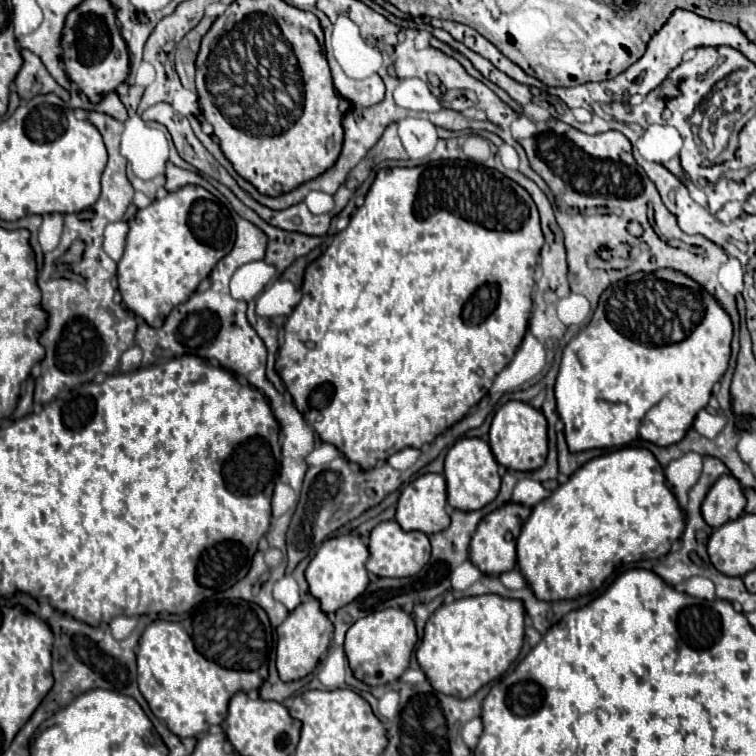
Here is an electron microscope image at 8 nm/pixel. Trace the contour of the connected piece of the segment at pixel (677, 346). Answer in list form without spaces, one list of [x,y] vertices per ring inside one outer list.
[[[659,268],[655,272],[635,272],[627,276],[625,280],[619,280],[611,284],[599,298],[599,306],[591,318],[591,322],[565,346],[557,382],[555,382],[555,398],[557,398],[557,412],[565,424],[565,438],[571,452],[591,450],[591,448],[621,448],[631,442],[653,442],[657,446],[671,446],[677,444],[687,430],[691,428],[697,412],[707,406],[711,398],[713,386],[721,380],[729,366],[731,356],[731,338],[733,338],[733,324],[729,314],[723,310],[723,306],[715,300],[713,294],[709,294],[701,284],[697,284],[693,278],[689,278],[683,272],[671,270],[671,268]]]

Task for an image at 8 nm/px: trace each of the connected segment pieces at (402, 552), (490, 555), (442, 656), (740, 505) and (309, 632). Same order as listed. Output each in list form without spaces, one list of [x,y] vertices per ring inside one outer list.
[[[395,520],[381,522],[373,528],[371,532],[371,542],[369,542],[369,562],[367,570],[373,572],[375,576],[387,576],[387,578],[403,578],[403,576],[413,576],[417,574],[431,558],[431,544],[427,534],[423,532],[405,532]]]
[[[507,502],[505,506],[493,510],[479,522],[479,526],[471,538],[471,544],[469,544],[469,558],[483,574],[503,574],[517,566],[515,540],[521,532],[521,526],[529,518],[529,514],[531,514],[531,508],[527,508],[523,504]]]
[[[483,594],[439,606],[425,624],[417,660],[431,686],[455,698],[469,698],[487,682],[503,676],[517,660],[525,638],[525,608],[521,600]]]
[[[723,474],[705,496],[701,514],[711,528],[719,528],[725,522],[739,518],[745,510],[745,494],[739,480],[731,474]]]
[[[307,598],[297,606],[297,610],[289,612],[285,622],[277,628],[277,670],[281,680],[299,680],[313,672],[321,654],[327,650],[329,640],[333,636],[333,624],[327,614],[321,610],[317,598]]]

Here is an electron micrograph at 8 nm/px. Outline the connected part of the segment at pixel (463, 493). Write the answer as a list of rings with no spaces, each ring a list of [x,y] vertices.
[[[461,438],[457,440],[445,456],[445,480],[447,480],[447,500],[457,510],[479,510],[495,500],[499,492],[499,464],[481,438]]]

